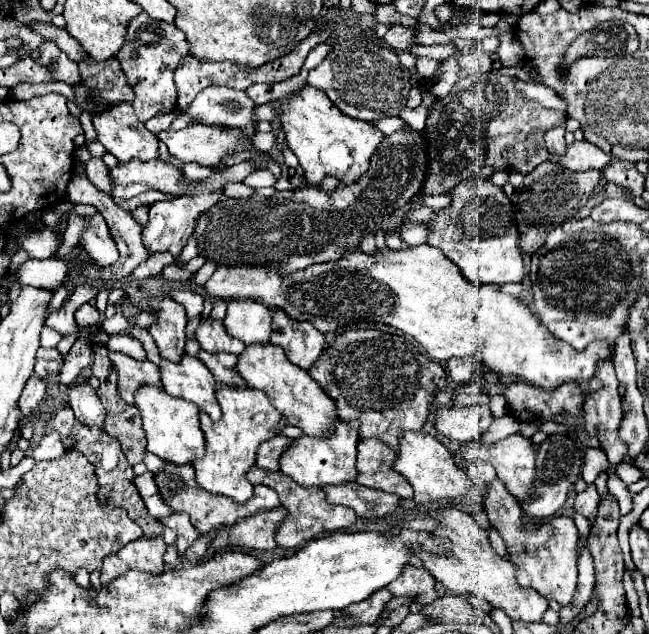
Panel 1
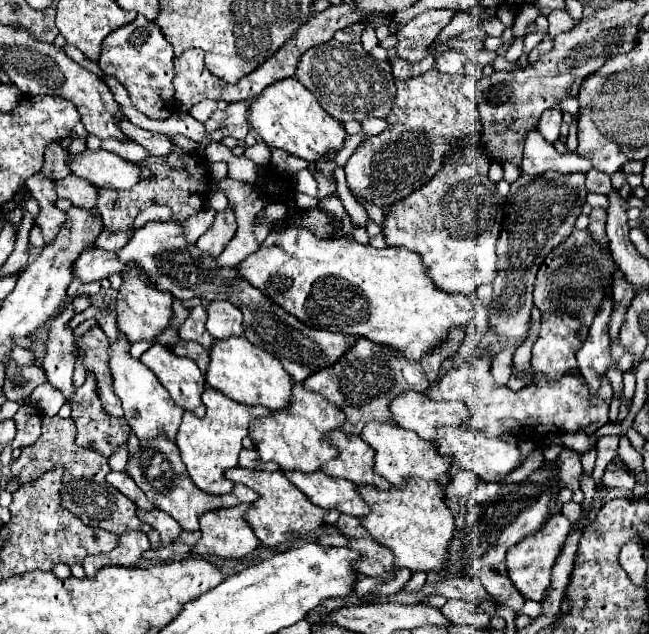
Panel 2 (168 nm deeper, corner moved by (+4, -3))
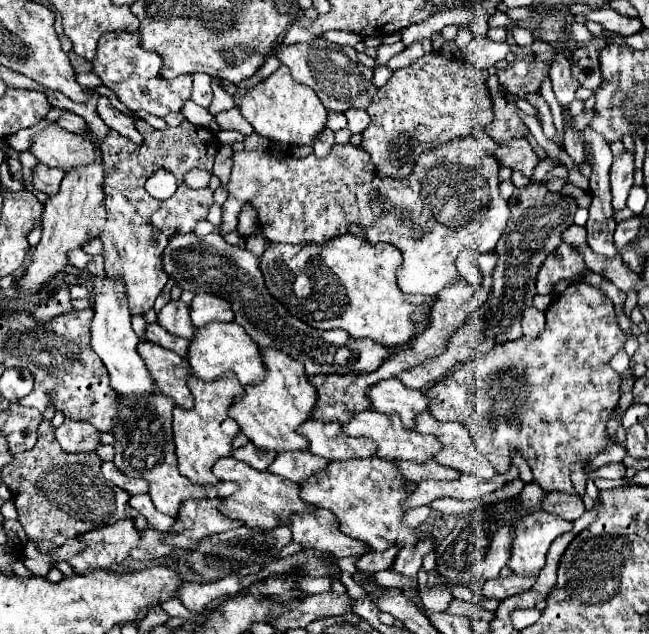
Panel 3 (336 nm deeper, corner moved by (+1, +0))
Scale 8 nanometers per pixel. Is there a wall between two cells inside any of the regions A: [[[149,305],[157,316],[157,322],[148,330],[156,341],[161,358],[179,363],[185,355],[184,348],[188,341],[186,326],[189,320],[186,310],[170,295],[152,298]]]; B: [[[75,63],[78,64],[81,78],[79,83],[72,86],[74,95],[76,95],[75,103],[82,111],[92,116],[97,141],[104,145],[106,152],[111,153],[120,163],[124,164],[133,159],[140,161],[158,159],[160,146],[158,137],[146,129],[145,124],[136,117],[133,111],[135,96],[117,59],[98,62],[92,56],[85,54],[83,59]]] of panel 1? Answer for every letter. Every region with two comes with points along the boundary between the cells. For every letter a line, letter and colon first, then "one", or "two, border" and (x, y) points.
A: one
B: two, border (132, 104), (117, 102), (107, 110), (92, 116)

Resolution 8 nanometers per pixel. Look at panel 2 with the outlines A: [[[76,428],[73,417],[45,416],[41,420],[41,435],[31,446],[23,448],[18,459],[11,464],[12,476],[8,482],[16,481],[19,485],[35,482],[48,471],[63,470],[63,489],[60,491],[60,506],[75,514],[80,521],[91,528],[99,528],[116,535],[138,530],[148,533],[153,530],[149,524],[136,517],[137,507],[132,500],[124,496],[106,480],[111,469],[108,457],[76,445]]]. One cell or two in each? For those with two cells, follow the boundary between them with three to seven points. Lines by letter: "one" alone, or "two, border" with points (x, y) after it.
A: one

